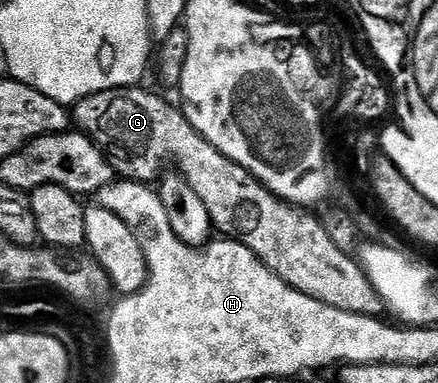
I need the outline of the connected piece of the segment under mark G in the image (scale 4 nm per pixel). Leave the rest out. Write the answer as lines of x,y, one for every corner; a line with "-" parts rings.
142,89
105,90
80,99
72,107
73,125
81,133
88,135
100,149
105,150
107,158
123,179
150,184
154,177
159,177
158,162
165,158
179,162
182,165
179,166
181,173
186,175
192,188
196,188
200,200
208,204
208,216
212,216
214,229
219,235
244,244
272,273
280,276
280,280
304,292
304,296
312,296
312,300
332,304
332,308
340,308
344,312
375,316
383,313
384,303
374,291
365,270
355,259
353,262
349,258
351,255
347,251
333,242
317,217
308,218
304,215
307,213
299,207
284,201
283,198
277,198
263,182
251,176
240,164
228,160
228,156
224,156
215,146
208,144
208,140
204,140
204,136
196,132
196,128
179,107
177,110
172,103
161,102
156,95

